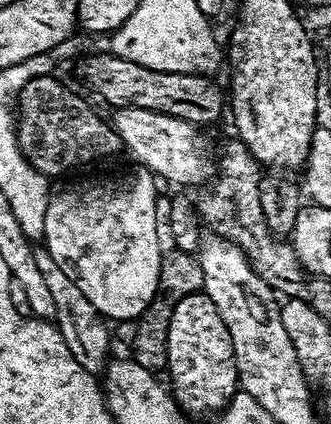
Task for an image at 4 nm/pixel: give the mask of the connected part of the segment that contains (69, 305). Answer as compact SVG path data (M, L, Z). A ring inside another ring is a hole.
M41 246L36 249L35 261L39 266L40 273L43 274L44 281L47 282L48 289L51 290L52 300L55 301L55 310L57 311L55 323L57 329L61 331L65 348L71 350L71 358L75 358L75 362L79 362L79 366L83 366L83 370L94 374L104 373L105 366L111 359L111 353L109 353L111 328L106 317L102 316L99 310L95 310L95 306L91 306L91 302L87 302L83 290L79 290L79 286L75 286L75 282L71 282L71 278L67 278L67 274L63 274L63 270L59 270L59 262L55 262L55 258L51 258L51 254L45 247Z

